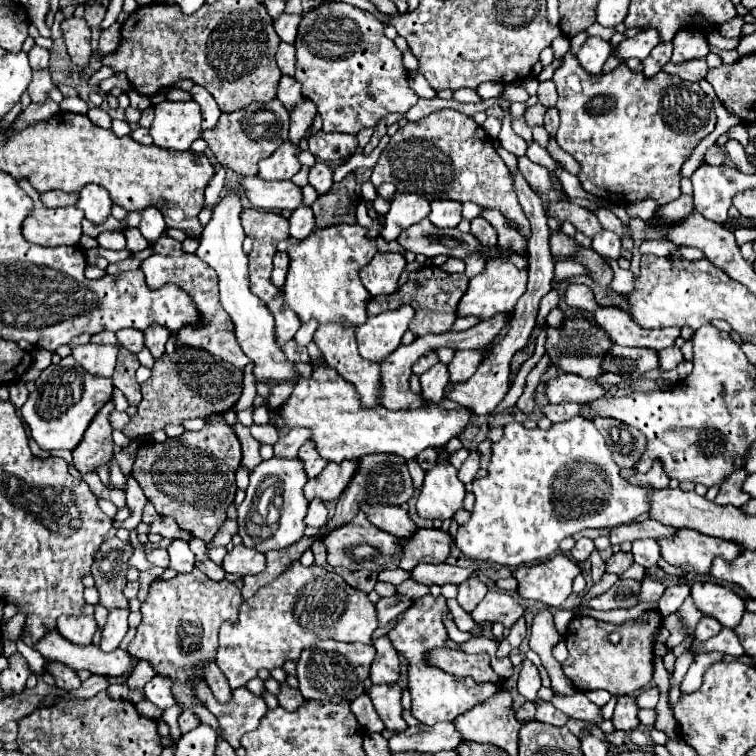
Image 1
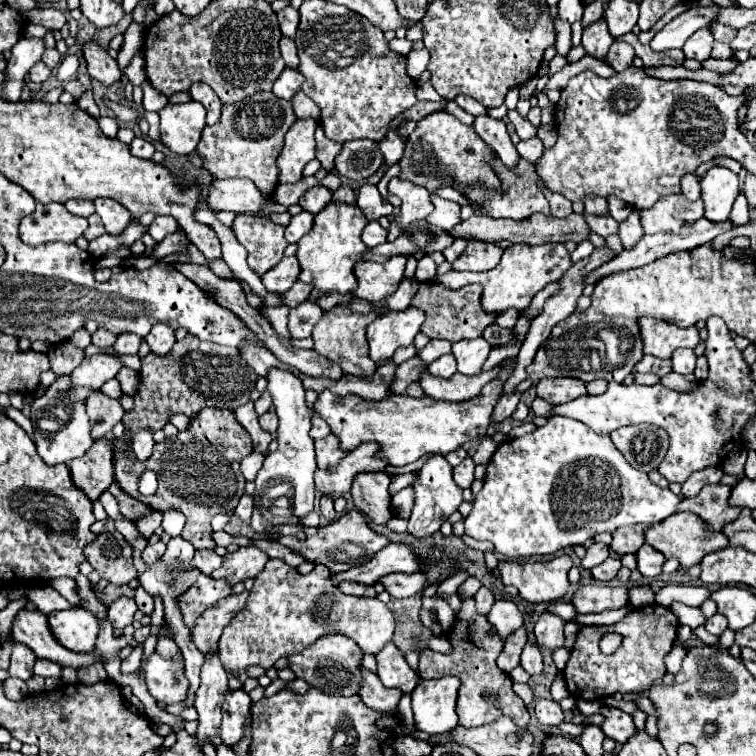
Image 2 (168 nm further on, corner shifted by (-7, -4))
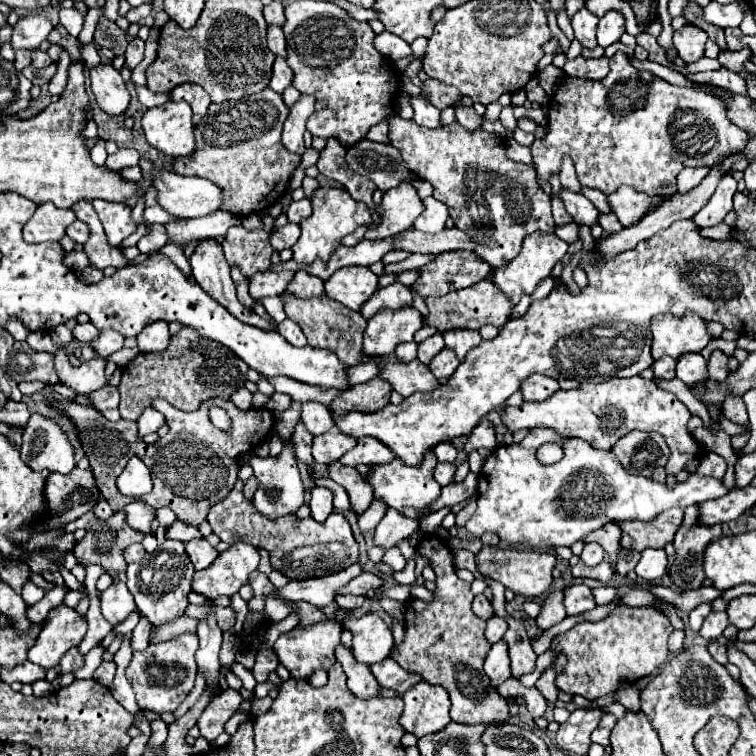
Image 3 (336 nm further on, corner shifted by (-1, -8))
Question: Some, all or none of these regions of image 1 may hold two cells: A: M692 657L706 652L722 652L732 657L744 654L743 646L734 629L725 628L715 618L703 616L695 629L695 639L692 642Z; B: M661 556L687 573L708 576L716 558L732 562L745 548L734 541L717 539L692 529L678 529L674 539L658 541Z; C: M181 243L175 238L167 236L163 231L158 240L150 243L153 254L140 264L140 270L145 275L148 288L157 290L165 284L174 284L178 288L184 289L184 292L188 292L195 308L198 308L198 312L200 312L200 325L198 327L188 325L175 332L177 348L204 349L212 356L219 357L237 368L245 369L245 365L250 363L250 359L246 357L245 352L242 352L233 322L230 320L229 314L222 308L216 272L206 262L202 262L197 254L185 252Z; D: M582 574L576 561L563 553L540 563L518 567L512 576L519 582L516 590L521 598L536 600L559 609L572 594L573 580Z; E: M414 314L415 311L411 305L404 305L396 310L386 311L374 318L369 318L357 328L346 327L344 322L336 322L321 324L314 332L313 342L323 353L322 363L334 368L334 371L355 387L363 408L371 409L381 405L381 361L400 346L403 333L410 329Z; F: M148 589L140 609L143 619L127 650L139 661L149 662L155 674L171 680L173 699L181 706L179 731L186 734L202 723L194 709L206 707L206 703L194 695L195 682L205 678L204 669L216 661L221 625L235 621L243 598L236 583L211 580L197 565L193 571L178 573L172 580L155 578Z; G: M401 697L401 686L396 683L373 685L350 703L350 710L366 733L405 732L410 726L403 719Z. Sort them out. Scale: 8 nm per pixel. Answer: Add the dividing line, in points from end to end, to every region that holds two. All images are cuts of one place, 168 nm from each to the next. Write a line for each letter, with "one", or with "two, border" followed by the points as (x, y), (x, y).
A: two, border (723, 628), (704, 641), (695, 639)
B: one
C: one
D: one
E: two, border (355, 327), (354, 336), (358, 353), (362, 357), (379, 364)
F: one
G: two, border (366, 693), (376, 711), (385, 729)

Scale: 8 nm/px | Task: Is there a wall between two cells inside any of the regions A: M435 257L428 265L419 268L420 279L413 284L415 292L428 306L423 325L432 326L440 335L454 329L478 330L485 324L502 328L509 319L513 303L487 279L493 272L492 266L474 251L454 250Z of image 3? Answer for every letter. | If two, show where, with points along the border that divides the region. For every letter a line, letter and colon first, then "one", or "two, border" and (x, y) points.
A: two, border (486, 279), (484, 278), (467, 287), (449, 291), (443, 295), (429, 296), (424, 299)

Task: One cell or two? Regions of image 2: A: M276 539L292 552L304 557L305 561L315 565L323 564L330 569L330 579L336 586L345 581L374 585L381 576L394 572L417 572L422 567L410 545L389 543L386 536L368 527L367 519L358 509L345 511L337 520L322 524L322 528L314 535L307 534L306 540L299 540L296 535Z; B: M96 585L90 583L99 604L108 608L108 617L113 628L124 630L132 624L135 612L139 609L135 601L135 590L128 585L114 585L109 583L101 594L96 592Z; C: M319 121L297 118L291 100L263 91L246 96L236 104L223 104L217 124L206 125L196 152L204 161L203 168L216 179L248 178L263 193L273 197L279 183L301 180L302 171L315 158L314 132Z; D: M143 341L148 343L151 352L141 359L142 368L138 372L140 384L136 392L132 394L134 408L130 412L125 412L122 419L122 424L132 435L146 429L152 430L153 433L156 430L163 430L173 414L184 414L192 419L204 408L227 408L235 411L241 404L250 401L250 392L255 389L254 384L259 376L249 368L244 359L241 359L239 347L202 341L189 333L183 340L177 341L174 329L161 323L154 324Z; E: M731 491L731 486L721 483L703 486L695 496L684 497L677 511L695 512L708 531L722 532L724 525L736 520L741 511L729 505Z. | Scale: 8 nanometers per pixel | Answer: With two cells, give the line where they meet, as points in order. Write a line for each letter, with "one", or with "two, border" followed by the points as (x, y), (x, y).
A: two, border (388, 544), (365, 562), (344, 571), (330, 573)
B: two, border (134, 597), (124, 594), (120, 595), (107, 607)
C: two, border (297, 118), (285, 132), (284, 143), (276, 160), (278, 168), (276, 178), (279, 182)
D: two, border (176, 340), (163, 355), (151, 352)
E: one

